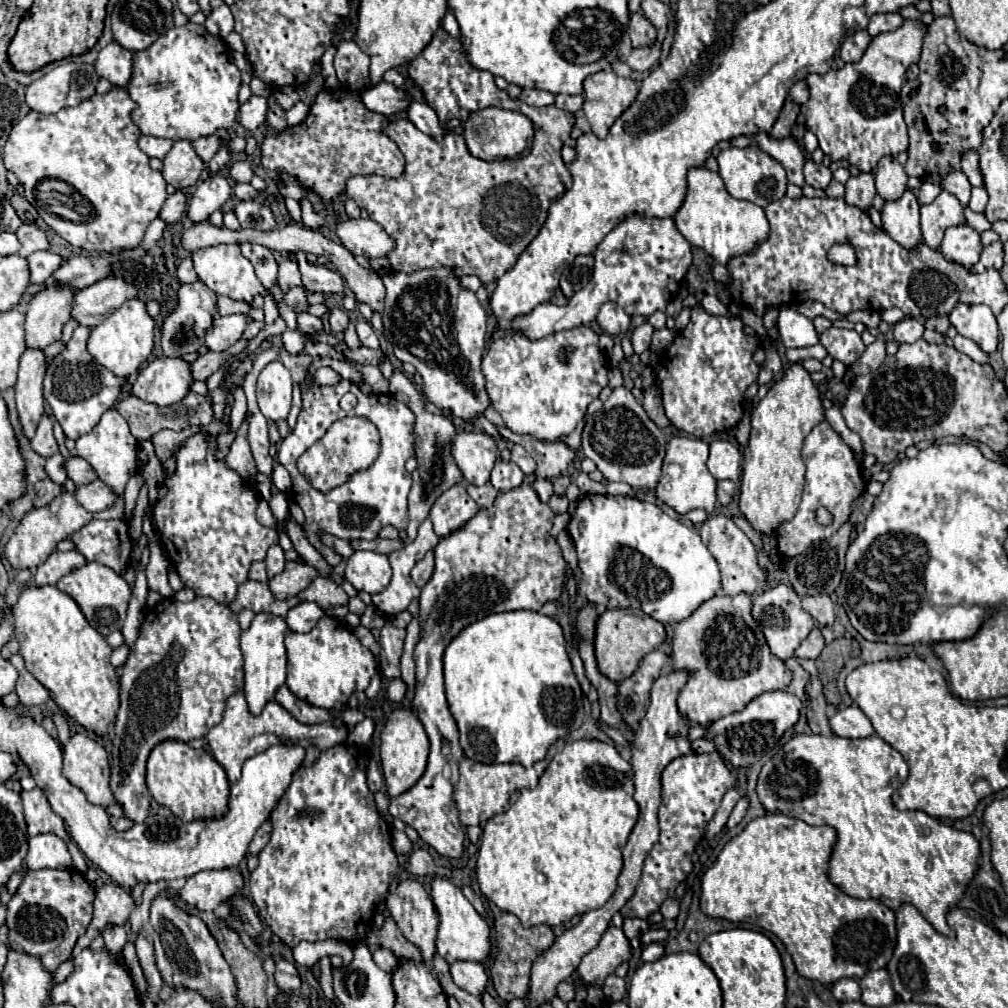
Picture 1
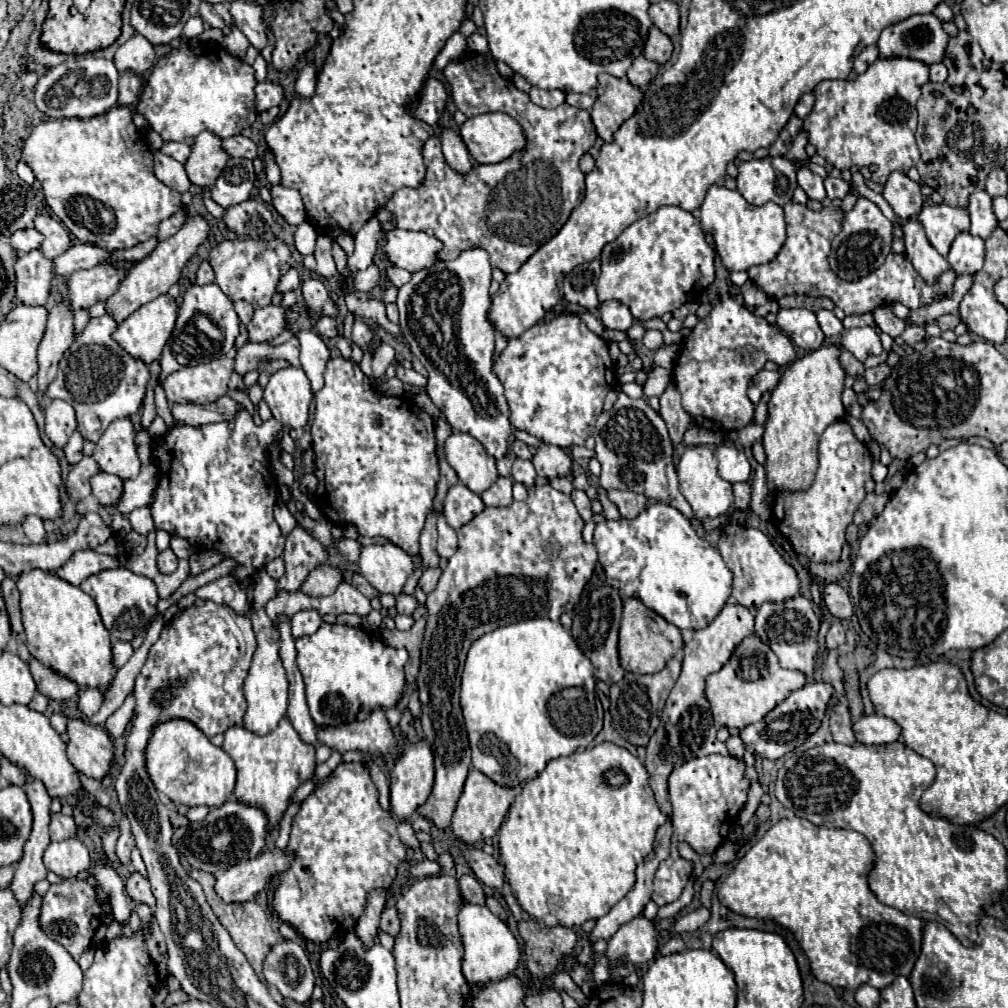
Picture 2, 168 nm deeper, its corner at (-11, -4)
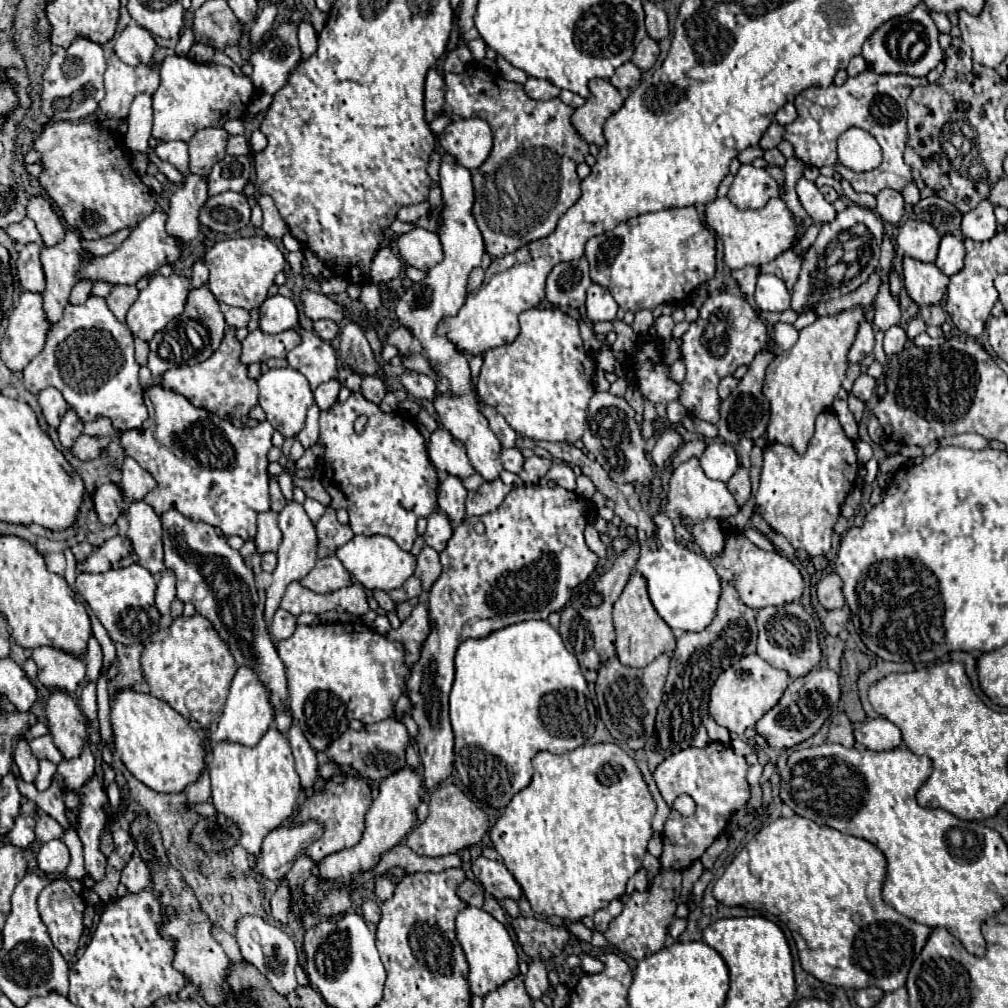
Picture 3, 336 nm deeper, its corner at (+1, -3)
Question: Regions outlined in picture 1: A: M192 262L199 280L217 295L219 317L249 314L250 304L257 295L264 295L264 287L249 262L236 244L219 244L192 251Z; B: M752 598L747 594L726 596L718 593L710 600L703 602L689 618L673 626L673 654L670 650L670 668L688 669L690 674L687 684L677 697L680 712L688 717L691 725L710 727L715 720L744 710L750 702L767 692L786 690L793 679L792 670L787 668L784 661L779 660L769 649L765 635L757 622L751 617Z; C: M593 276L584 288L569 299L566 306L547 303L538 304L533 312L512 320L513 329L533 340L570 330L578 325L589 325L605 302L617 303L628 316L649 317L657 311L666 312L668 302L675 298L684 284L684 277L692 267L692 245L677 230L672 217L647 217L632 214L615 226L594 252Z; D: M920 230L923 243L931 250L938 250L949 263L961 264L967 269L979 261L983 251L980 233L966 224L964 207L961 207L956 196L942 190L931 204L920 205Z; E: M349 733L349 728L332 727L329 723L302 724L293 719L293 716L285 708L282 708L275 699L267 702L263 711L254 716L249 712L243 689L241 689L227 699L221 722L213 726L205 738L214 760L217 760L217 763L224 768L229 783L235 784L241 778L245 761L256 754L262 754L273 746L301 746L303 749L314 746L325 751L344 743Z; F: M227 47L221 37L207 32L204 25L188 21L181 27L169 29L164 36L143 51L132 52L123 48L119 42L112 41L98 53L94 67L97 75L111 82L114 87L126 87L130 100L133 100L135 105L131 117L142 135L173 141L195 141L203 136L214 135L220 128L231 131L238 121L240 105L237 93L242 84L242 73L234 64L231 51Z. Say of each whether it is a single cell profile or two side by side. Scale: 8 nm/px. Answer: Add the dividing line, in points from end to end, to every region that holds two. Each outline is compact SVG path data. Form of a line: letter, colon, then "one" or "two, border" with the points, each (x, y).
A: two, border (217, 295), (227, 295), (238, 301), (246, 301), (249, 304)
B: one
C: one
D: two, border (965, 223), (949, 227), (943, 234), (938, 250)
E: one
F: two, border (134, 52), (132, 54), (132, 71), (126, 86)

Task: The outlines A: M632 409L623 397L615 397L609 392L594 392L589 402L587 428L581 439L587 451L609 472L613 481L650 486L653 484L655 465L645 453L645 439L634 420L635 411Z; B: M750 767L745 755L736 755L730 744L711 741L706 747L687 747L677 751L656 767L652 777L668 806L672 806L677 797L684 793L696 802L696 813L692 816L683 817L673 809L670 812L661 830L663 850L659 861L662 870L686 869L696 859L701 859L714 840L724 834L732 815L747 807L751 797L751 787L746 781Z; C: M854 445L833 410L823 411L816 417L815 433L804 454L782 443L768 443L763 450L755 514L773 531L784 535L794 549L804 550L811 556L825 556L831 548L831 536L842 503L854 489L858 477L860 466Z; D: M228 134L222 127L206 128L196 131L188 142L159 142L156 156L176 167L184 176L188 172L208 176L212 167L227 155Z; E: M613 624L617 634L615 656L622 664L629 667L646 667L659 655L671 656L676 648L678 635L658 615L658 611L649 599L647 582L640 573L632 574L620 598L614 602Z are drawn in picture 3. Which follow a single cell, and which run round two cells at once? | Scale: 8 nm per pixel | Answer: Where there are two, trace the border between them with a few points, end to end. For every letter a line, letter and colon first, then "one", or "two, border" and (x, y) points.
A: one
B: one
C: one
D: two, border (187, 142), (188, 157), (189, 171)
E: one

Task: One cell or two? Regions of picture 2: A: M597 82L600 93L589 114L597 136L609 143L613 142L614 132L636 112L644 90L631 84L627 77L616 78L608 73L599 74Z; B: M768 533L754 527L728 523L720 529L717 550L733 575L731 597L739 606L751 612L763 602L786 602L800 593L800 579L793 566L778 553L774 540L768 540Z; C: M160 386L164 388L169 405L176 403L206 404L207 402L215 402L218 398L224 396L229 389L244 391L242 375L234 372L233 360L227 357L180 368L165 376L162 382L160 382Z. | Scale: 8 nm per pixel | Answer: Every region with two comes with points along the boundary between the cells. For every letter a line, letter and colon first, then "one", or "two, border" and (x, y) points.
A: one
B: one
C: one

